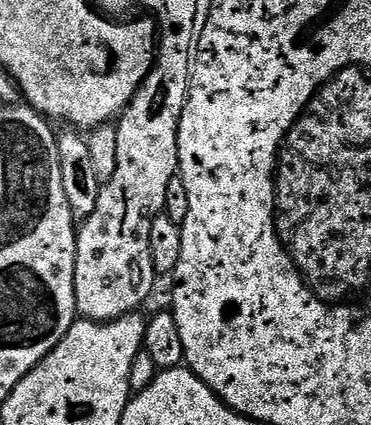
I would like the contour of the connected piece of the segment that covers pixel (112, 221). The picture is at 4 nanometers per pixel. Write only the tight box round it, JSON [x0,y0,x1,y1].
[76,76,187,322]

